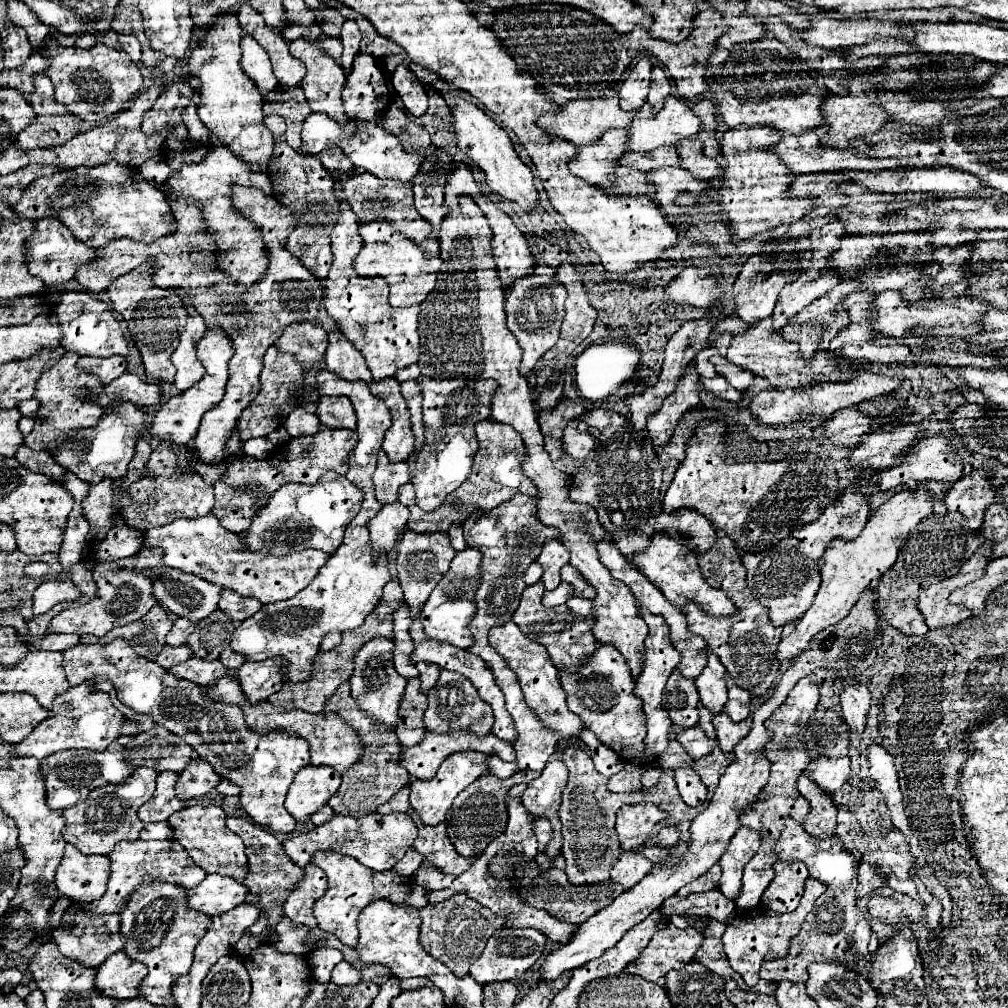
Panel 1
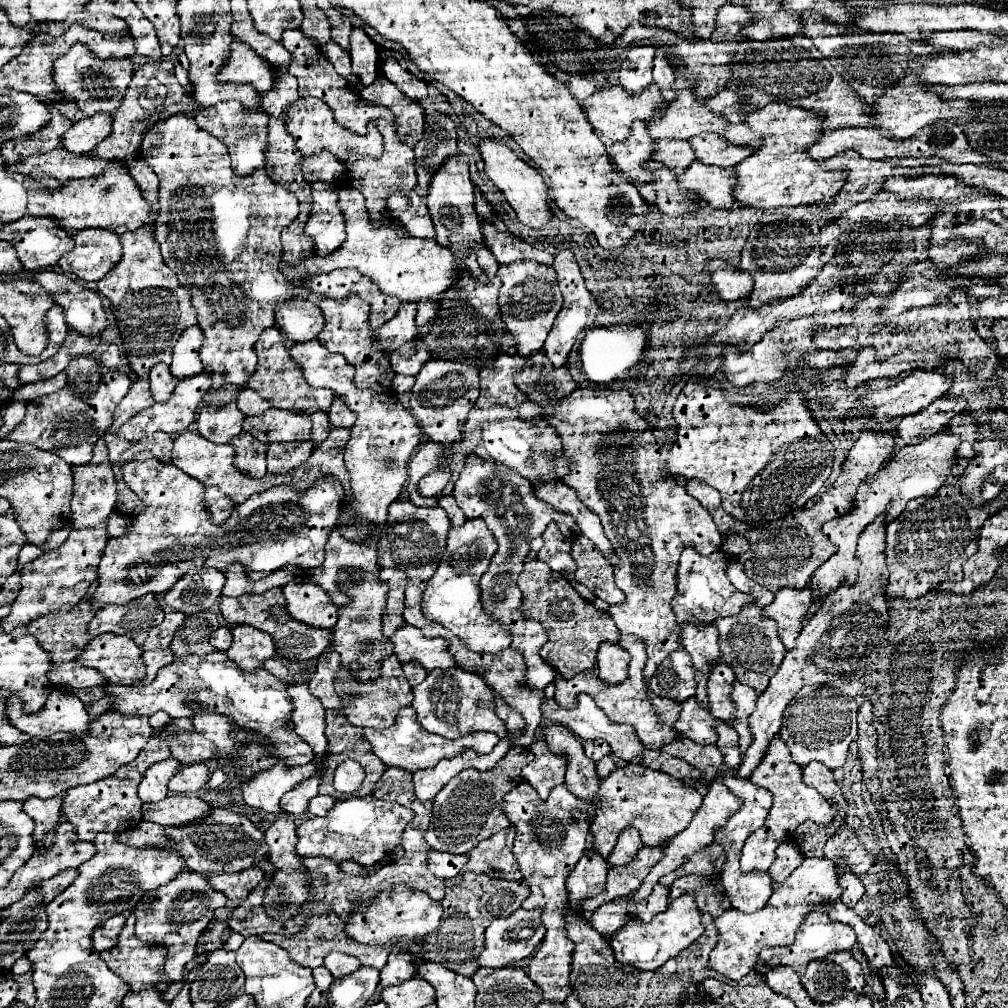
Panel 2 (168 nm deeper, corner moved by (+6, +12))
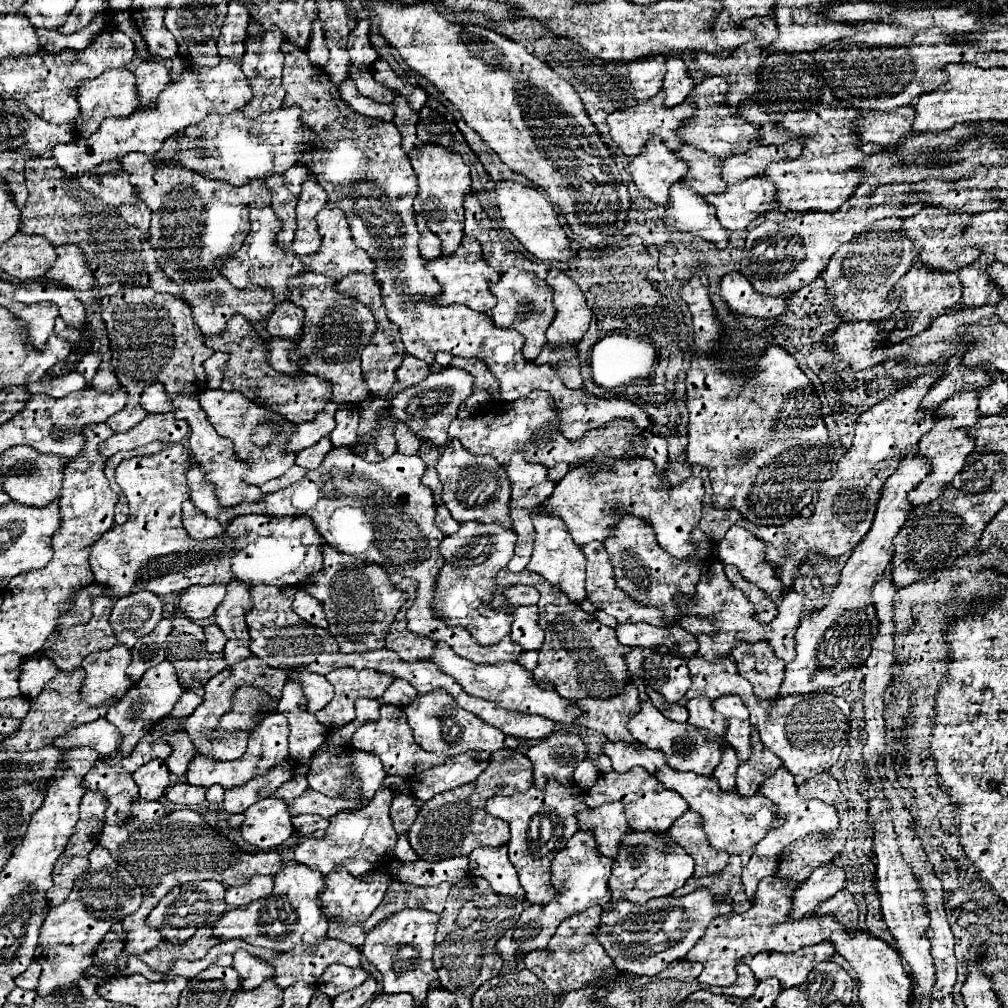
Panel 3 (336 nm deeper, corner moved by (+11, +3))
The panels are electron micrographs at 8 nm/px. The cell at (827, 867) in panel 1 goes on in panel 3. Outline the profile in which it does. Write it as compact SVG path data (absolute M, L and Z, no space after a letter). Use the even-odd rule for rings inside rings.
M823 941L815 947L801 947L799 951L793 953L765 951L765 953L749 955L743 961L751 967L757 981L775 977L783 987L793 987L793 985L801 985L807 979L807 975L813 971L813 967L821 961L829 961L833 953L835 953L833 943Z

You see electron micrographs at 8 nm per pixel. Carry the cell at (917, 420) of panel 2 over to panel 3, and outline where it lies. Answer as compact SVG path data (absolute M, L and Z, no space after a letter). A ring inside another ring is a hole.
M961 391L961 393L955 393L949 401L941 403L935 415L937 419L951 417L953 425L957 427L973 427L979 419L977 403L979 403L979 391Z

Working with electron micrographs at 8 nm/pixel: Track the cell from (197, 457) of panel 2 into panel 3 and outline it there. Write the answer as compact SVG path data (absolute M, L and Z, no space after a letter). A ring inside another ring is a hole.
M335 447L327 453L321 467L309 471L301 481L289 485L283 491L265 495L261 503L243 503L231 509L223 509L217 501L213 485L207 483L205 473L199 465L191 465L187 471L187 483L191 487L191 501L205 513L229 523L237 515L307 515L313 519L315 527L323 539L341 553L353 555L381 565L387 573L399 573L413 577L419 583L419 591L413 607L407 611L407 625L413 633L429 637L433 641L447 643L457 655L471 659L475 663L497 663L497 661L517 661L521 647L507 635L497 645L477 645L465 627L451 627L439 621L433 609L433 593L443 557L439 553L439 543L443 533L435 525L435 507L429 487L421 483L425 473L425 463L421 457L391 455L387 461L369 463L363 457L351 453L347 447Z

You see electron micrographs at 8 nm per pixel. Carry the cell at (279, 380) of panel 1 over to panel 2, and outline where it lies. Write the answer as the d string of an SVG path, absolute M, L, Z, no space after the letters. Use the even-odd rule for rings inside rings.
M244 388L242 394L238 396L238 408L246 414L246 416L258 416L260 412L270 410L270 400L264 400L258 396L256 390L252 388Z

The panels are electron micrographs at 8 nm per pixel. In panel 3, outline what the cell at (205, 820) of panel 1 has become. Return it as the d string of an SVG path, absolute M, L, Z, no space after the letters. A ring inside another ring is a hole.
M137 799L133 803L133 817L141 819L141 821L157 821L157 819L165 817L167 813L169 811L159 801L141 801L141 799Z

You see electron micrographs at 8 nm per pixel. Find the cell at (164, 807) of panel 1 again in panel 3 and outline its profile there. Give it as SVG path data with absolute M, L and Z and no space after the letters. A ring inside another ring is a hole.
M149 761L149 763L141 765L141 769L137 769L137 773L133 773L133 779L135 779L135 783L139 787L139 795L143 799L159 801L171 783L171 773L163 761Z

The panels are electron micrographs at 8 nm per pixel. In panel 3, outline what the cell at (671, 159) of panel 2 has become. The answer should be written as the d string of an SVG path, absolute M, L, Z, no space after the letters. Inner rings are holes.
M685 145L681 151L677 151L677 155L681 155L689 165L689 173L683 179L689 189L695 189L699 195L723 191L721 157L707 155L699 149L693 149L691 145Z

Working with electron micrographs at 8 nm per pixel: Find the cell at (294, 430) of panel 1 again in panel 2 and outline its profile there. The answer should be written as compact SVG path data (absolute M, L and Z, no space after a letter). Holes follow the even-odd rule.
M306 412L312 420L312 440L316 442L314 446L318 446L320 442L326 440L328 436L328 430L330 430L330 422L328 422L328 416L324 412Z

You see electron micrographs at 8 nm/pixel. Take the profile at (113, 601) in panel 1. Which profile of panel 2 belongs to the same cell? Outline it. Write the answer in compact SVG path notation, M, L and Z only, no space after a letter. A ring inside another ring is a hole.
M140 452L136 454L130 462L126 462L122 466L122 476L126 480L126 484L132 488L132 492L136 492L140 496L140 500L146 504L146 510L140 512L138 516L132 518L132 530L126 532L124 536L118 536L118 538L110 538L104 552L102 552L102 560L98 564L98 582L100 586L96 588L94 596L92 596L92 608L94 612L98 612L100 608L104 606L110 606L110 604L128 604L130 600L136 600L138 596L144 596L144 594L162 594L162 592L168 592L176 580L180 576L184 576L188 570L194 570L194 568L216 568L216 570L226 570L232 562L240 562L244 564L246 568L246 574L250 574L250 578L262 578L262 576L268 576L270 572L278 570L278 568L284 568L284 566L300 566L300 568L316 568L318 564L324 562L324 546L326 546L326 540L330 536L330 530L336 526L336 520L340 516L340 508L342 508L342 500L344 500L344 488L342 488L342 482L336 480L334 476L326 474L326 476L320 476L318 482L314 482L310 488L306 488L304 492L298 492L298 488L290 488L290 484L284 484L284 486L278 486L278 488L268 488L266 492L260 492L260 494L254 494L250 496L250 500L246 500L244 504L238 504L232 512L232 516L224 522L224 524L214 524L210 522L210 512L206 512L206 502L204 502L204 490L206 486L198 484L198 480L194 480L192 476L186 476L186 472L178 470L176 466L172 464L162 464L156 456L152 456L150 452Z

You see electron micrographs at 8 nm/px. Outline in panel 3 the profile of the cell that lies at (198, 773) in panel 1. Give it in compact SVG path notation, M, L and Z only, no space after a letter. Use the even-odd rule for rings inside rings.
M177 783L167 791L167 801L177 803L177 805L185 805L185 807L193 807L205 801L205 787L195 787L189 783Z

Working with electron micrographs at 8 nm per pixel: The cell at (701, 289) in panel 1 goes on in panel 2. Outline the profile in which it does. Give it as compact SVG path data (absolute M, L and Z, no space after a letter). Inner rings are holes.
M724 264L718 270L712 270L710 278L712 278L712 284L722 300L746 298L752 290L752 276L746 272L732 270L728 264Z

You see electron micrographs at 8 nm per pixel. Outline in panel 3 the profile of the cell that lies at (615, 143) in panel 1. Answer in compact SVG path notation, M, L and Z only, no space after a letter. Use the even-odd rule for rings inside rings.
M657 137L645 153L631 159L631 175L637 189L657 205L669 203L669 187L687 175L687 163L665 147Z

